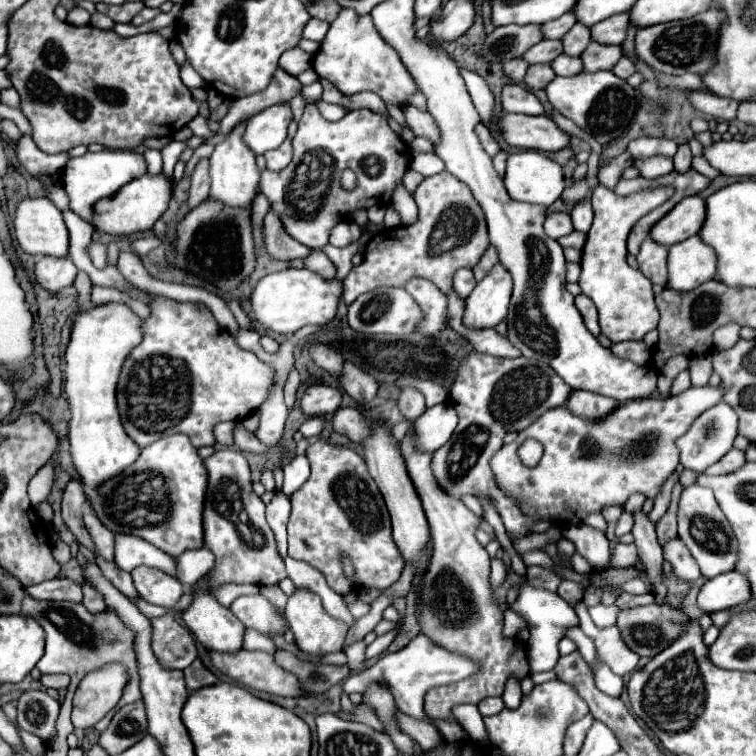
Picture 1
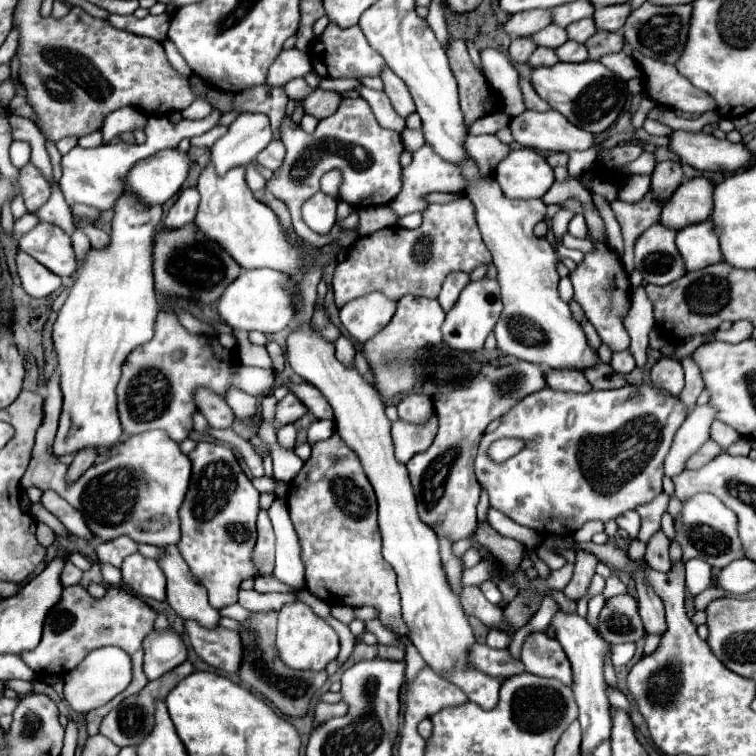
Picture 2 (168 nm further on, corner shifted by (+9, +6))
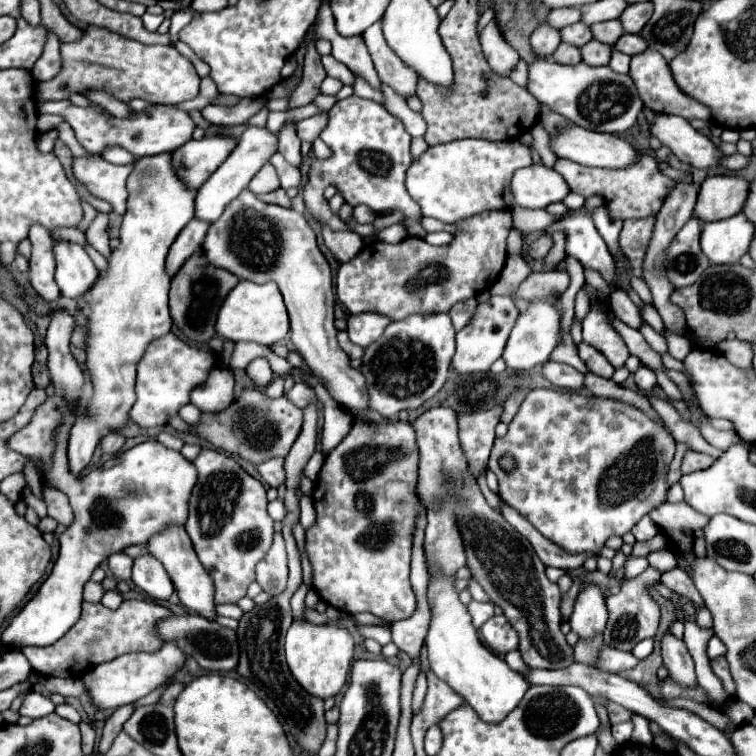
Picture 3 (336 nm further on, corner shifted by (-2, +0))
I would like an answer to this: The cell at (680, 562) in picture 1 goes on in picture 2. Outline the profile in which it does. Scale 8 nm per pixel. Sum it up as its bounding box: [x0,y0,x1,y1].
[686,560,712,596]

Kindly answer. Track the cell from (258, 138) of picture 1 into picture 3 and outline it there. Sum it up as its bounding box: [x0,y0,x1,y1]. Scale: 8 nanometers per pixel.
[195,126,277,224]

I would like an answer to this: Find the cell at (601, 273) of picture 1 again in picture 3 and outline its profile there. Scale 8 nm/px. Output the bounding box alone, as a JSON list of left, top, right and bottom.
[583,306,629,368]

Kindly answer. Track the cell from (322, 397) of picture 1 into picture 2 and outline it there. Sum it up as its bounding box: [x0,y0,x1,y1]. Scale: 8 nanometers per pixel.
[274,392,308,426]

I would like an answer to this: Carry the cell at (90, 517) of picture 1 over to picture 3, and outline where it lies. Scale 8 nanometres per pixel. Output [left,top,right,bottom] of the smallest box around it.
[43,486,73,526]

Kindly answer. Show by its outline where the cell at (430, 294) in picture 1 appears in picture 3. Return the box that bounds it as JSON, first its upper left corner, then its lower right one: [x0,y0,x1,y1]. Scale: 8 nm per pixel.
[361,314,455,418]

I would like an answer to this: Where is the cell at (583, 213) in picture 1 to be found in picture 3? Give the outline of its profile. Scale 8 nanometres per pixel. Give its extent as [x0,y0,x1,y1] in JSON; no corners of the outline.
[553,196,615,288]

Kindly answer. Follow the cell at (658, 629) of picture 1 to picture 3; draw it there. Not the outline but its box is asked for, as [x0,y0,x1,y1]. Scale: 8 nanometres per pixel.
[603,568,661,650]

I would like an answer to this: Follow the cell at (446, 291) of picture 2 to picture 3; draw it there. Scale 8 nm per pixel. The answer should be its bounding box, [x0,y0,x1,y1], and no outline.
[449,298,477,330]

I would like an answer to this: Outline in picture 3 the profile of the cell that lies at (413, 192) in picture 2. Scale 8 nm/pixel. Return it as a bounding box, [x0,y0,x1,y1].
[407,140,531,224]

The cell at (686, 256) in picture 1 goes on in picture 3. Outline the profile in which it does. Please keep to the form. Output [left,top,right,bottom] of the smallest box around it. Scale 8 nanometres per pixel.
[701,214,755,264]

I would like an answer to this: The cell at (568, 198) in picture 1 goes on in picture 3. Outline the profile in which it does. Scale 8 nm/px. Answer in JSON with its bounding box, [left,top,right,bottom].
[544,232,565,267]

